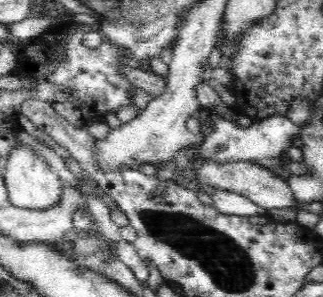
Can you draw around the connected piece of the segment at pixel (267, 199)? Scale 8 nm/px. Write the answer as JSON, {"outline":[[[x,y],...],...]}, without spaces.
{"outline":[[[202,160],[194,164],[195,175],[199,182],[204,185],[212,185],[216,189],[232,190],[242,193],[244,197],[252,200],[256,204],[267,209],[276,208],[296,208],[296,199],[292,196],[292,189],[288,186],[287,181],[282,180],[278,175],[270,173],[270,170],[264,169],[262,165],[252,163],[252,161],[238,161],[226,164],[219,162],[210,162]]]}

